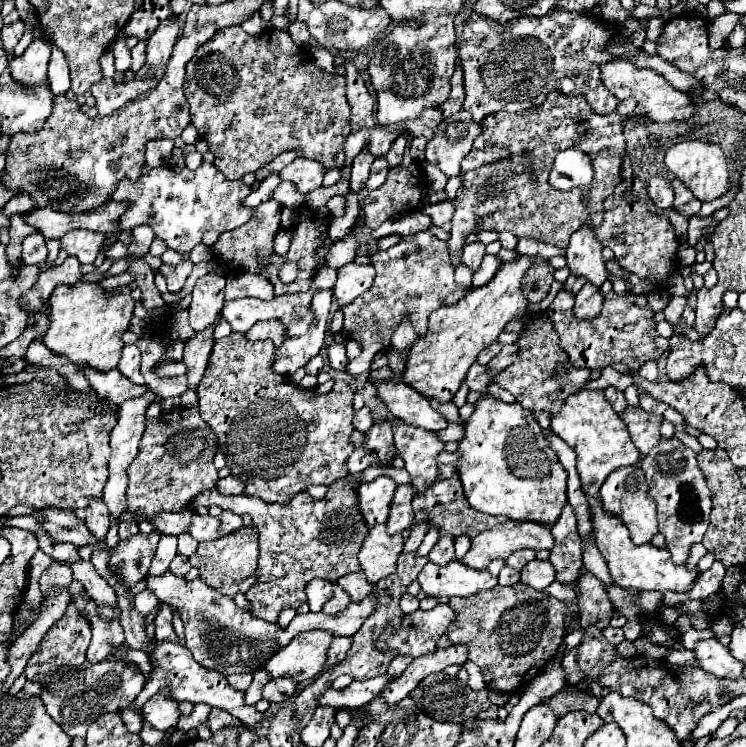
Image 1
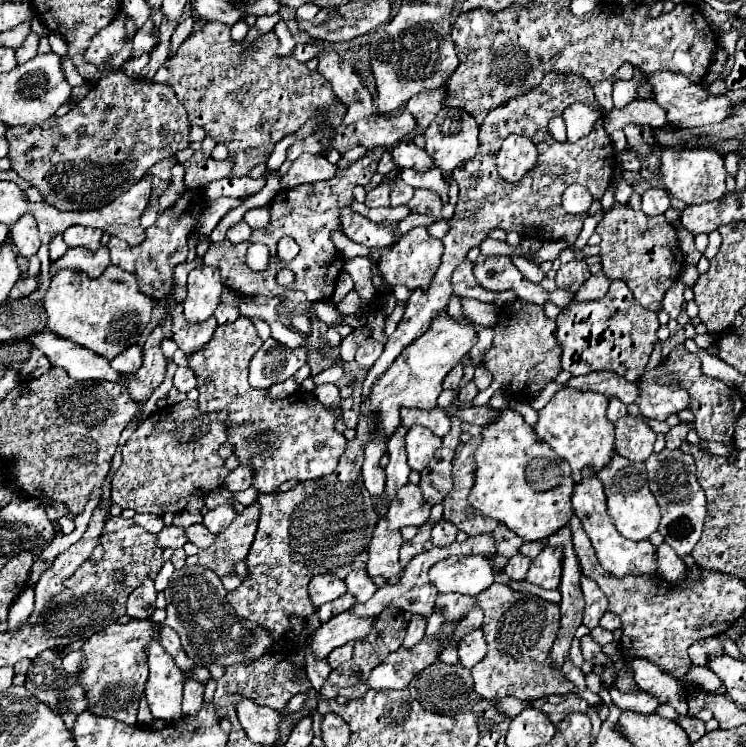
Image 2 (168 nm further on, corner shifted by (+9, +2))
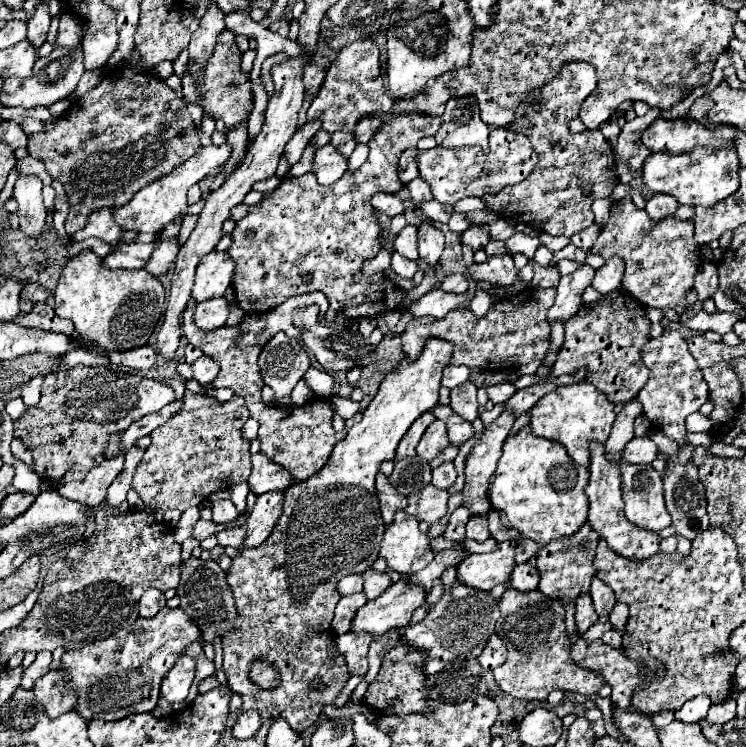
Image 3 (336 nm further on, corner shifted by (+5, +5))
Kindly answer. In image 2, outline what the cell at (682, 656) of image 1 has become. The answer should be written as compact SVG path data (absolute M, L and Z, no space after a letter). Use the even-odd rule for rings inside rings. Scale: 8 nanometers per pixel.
M702 638L688 648L688 656L696 666L706 666L704 662L712 654L722 654L722 644L718 642L718 638Z

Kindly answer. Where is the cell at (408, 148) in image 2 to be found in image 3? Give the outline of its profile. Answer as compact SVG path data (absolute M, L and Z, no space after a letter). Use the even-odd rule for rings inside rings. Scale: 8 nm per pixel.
M492 129L490 133L490 153L482 153L476 147L464 149L430 149L418 151L420 177L432 187L432 195L442 205L454 207L464 197L484 197L494 195L498 189L516 185L524 181L538 163L538 153L534 151L530 139L512 129Z

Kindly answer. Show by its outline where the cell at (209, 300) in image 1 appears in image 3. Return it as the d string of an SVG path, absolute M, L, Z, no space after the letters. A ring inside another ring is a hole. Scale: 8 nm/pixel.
M212 251L200 259L196 269L196 283L192 297L196 301L206 301L212 297L222 297L232 283L234 261L226 251Z

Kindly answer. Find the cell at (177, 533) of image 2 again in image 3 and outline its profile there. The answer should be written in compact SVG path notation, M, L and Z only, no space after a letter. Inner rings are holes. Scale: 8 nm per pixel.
M200 519L200 521L196 523L192 535L194 535L196 539L206 539L206 537L210 537L210 535L214 535L214 533L224 531L224 529L226 529L226 525L220 525L220 523L214 523L214 521L204 521L204 519Z

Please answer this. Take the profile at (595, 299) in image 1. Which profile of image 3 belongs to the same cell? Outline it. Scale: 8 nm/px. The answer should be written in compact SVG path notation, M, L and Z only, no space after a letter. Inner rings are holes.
M610 257L610 259L596 271L596 275L594 275L594 279L592 279L592 287L594 287L598 293L606 295L606 293L610 293L610 291L614 291L614 289L620 287L622 275L624 275L624 261L622 261L620 257Z

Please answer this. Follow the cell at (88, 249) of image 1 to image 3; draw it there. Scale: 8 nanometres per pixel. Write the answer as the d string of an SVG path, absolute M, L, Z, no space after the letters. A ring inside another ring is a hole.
M104 207L104 209L94 211L88 219L88 225L84 229L80 229L78 233L74 233L72 239L84 241L88 237L100 237L102 241L116 245L120 241L120 235L122 235L122 229L120 229L120 225L116 225L116 221L112 217L112 209Z

